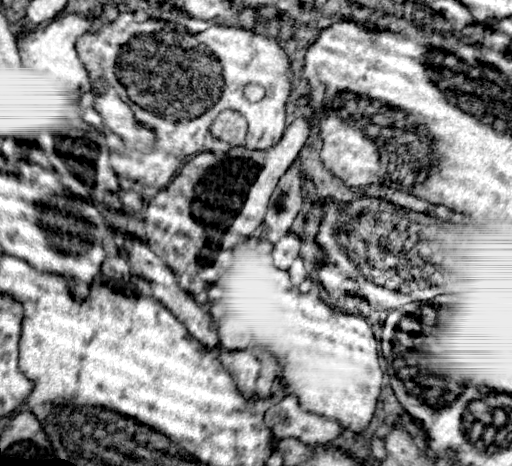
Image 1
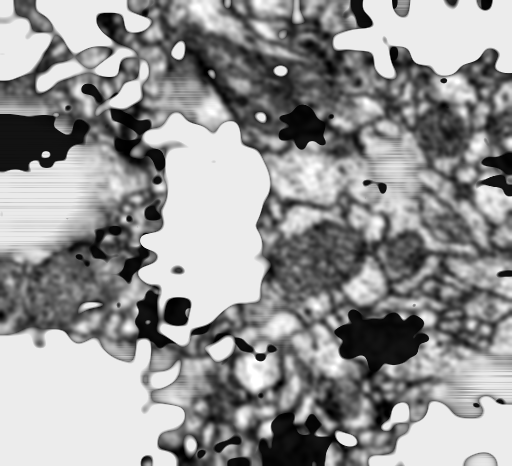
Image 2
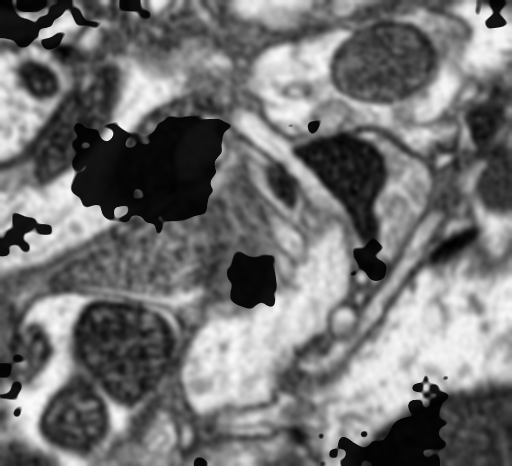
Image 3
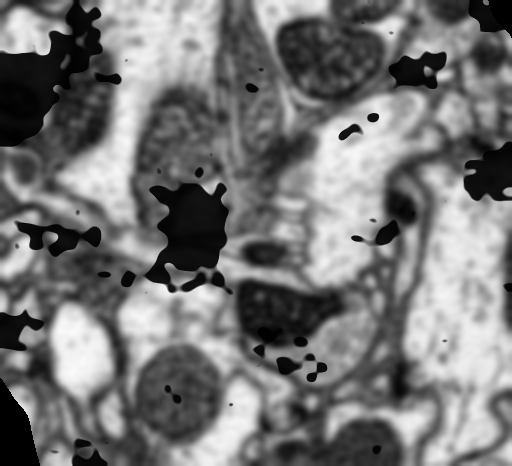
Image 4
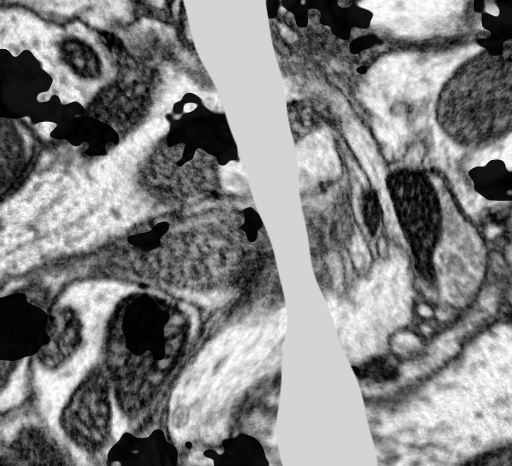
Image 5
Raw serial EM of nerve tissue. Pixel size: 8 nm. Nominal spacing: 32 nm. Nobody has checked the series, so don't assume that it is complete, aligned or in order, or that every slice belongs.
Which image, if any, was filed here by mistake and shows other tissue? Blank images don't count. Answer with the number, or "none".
2

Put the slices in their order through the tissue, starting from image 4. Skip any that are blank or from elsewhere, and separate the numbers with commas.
4, 5, 3, 1

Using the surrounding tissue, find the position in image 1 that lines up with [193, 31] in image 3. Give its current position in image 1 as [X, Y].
[342, 24]

